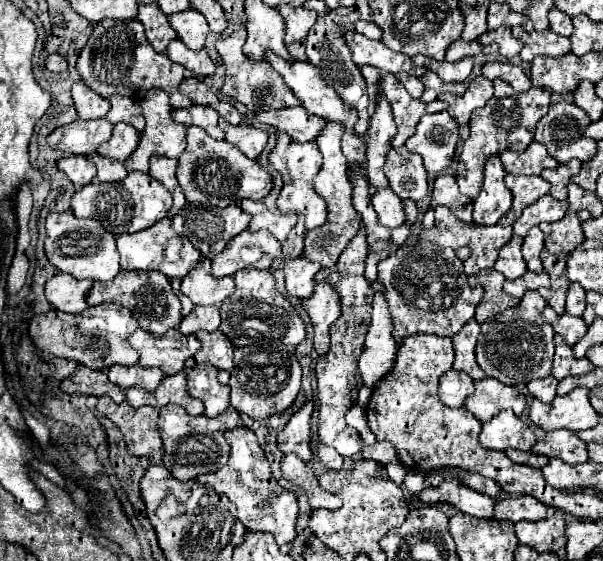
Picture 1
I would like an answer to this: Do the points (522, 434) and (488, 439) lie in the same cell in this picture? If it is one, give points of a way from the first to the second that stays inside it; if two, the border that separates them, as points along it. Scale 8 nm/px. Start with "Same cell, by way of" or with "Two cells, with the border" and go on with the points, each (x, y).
Same cell, by way of (505, 433)

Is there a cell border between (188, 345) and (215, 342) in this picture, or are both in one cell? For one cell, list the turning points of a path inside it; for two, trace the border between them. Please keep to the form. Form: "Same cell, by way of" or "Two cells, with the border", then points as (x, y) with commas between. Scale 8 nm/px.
Two cells, with the border (186, 369), (185, 362), (190, 357), (193, 357), (200, 350), (201, 347), (201, 343), (200, 341), (198, 341), (198, 338), (195, 336), (195, 334)

